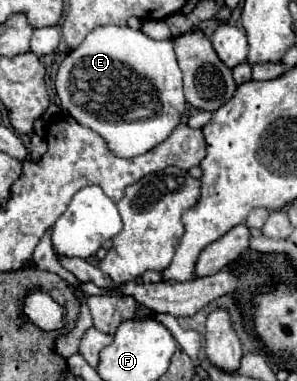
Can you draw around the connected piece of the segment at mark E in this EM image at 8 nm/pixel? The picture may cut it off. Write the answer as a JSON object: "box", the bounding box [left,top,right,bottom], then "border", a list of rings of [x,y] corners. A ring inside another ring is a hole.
{"box":[55,25,187,157],"border":[[[105,25],[93,29],[85,41],[73,49],[59,65],[55,91],[61,107],[83,127],[99,133],[113,155],[135,157],[151,151],[163,143],[171,131],[179,125],[179,119],[187,107],[183,97],[181,69],[175,59],[173,41],[155,41],[141,33],[139,29]]]}

